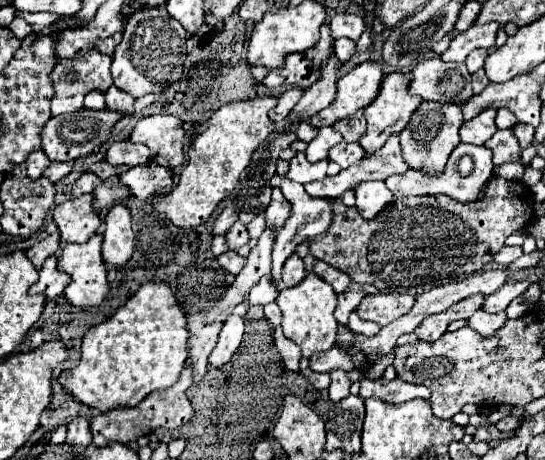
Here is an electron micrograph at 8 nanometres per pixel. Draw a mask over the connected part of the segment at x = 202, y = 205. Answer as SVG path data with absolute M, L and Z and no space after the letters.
M274 97L234 101L220 107L204 125L198 127L194 143L188 151L188 163L180 173L178 185L168 195L154 199L154 209L164 213L176 227L188 229L202 225L214 213L218 203L236 189L240 175L248 167L258 145L270 133L274 133L274 121L268 117L268 111L274 107Z

